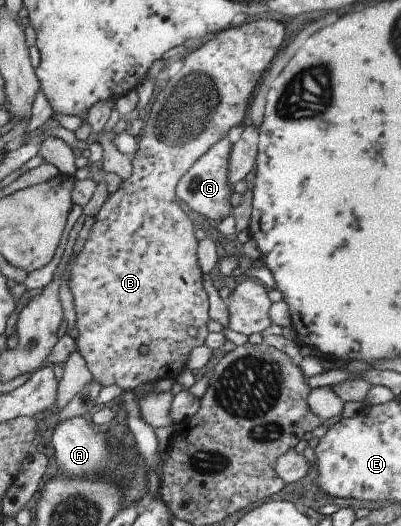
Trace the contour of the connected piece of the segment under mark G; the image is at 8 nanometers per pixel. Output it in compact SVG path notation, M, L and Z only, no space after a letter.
M225 137L218 141L193 167L184 175L178 188L178 197L183 200L189 208L209 219L221 220L233 213L231 195L233 195L230 184L230 161L232 157L233 143Z

